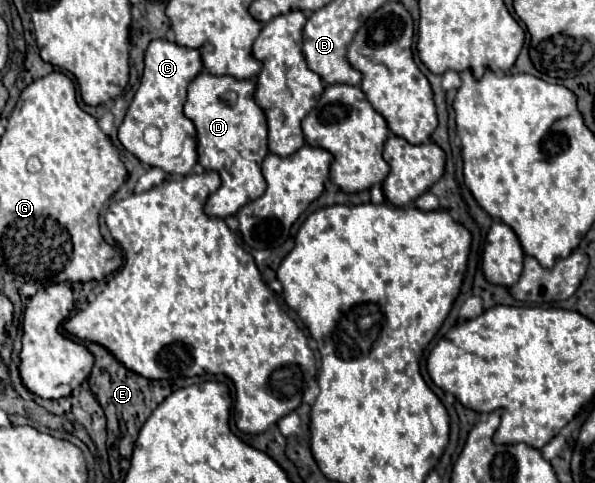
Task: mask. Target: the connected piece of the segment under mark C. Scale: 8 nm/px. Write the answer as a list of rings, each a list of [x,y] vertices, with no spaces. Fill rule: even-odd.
[[[155,39],[149,43],[145,51],[145,73],[141,77],[141,85],[127,109],[127,115],[117,131],[121,145],[133,153],[141,163],[149,167],[159,167],[169,175],[189,175],[193,165],[197,163],[197,137],[193,123],[183,117],[183,103],[187,99],[189,83],[201,73],[201,57],[199,51],[179,47],[171,41]],[[147,127],[161,129],[159,145],[151,147],[143,141],[143,131]]]

